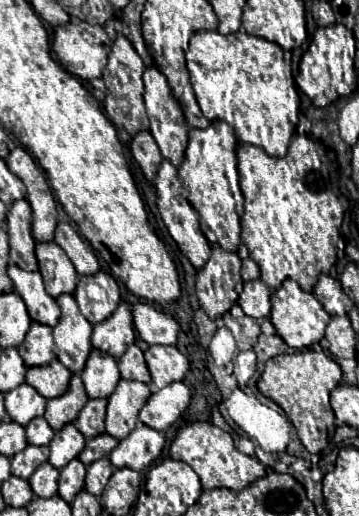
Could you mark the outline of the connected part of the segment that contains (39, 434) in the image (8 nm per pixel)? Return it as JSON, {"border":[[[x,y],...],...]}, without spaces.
{"border":[[[38,417],[38,419],[32,419],[26,427],[26,437],[28,437],[28,443],[30,445],[50,445],[52,437],[54,437],[54,431],[52,427],[46,423],[46,419]]]}

